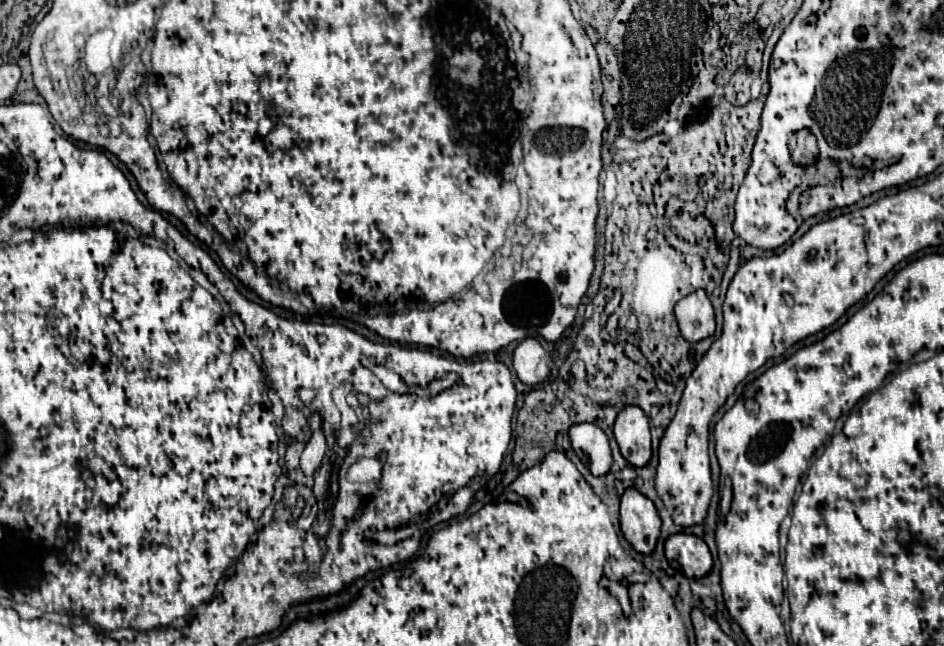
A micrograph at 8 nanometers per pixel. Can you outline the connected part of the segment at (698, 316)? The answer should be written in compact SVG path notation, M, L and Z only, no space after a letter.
M696 290L684 296L676 304L676 320L680 326L680 334L690 342L696 344L714 334L714 308L704 290Z

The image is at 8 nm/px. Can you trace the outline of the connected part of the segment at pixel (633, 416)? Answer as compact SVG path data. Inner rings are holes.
M626 406L620 410L614 422L614 436L622 456L632 466L648 464L652 456L648 416L638 406Z

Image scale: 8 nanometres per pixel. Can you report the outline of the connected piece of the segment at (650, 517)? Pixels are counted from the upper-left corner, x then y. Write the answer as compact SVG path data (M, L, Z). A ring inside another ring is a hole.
M626 488L620 500L620 526L636 552L650 554L658 542L662 522L648 496L636 488Z

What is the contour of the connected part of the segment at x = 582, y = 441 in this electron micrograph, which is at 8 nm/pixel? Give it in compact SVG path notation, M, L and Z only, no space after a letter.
M594 422L574 424L570 428L570 442L578 458L588 466L594 476L602 476L610 470L612 452L608 444L608 436Z

